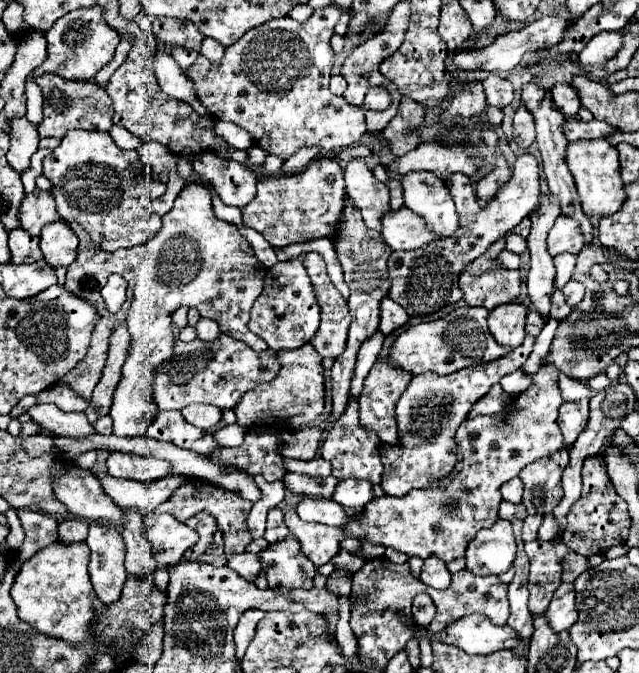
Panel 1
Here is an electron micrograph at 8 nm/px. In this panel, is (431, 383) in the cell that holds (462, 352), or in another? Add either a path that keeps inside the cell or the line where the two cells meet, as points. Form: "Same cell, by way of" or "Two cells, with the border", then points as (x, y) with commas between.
Two cells, with the border (413, 375), (421, 375), (428, 371), (438, 375), (449, 375), (454, 371), (466, 369), (466, 367), (490, 364), (492, 361), (497, 361), (502, 357)

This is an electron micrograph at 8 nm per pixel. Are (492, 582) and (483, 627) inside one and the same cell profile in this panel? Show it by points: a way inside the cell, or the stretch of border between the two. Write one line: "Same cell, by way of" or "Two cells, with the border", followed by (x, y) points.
Two cells, with the border (437, 637), (446, 628), (446, 625), (474, 613), (481, 613), (489, 617), (490, 621), (493, 621), (496, 625), (507, 624)

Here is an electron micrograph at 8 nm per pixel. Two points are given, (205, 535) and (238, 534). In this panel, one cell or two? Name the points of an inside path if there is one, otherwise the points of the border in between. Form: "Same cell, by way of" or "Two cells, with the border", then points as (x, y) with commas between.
Two cells, with the border (185, 523), (188, 519), (191, 519), (196, 513), (199, 513), (200, 511), (207, 511), (210, 512), (216, 518), (217, 528)

